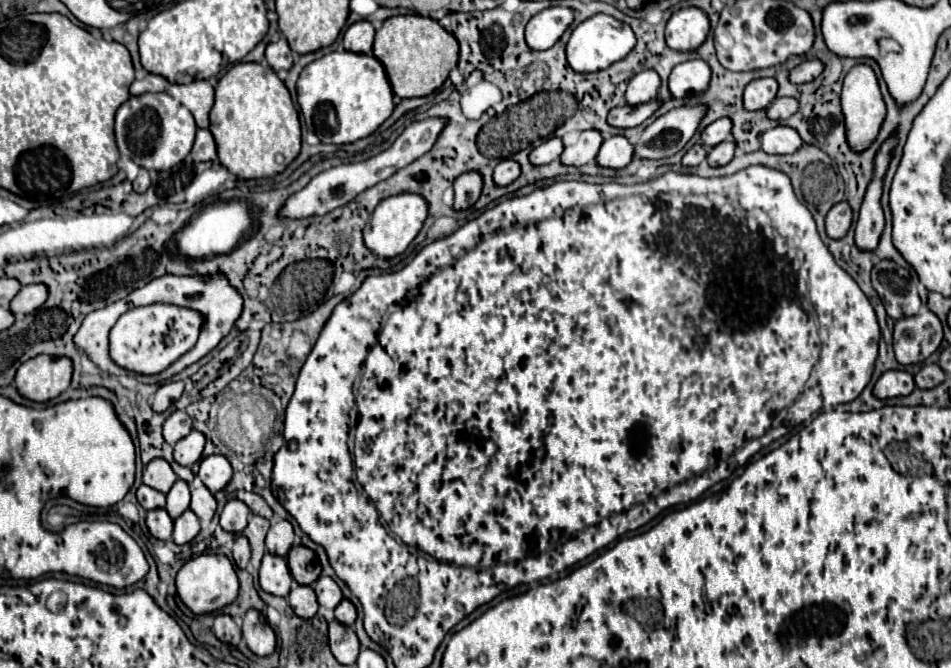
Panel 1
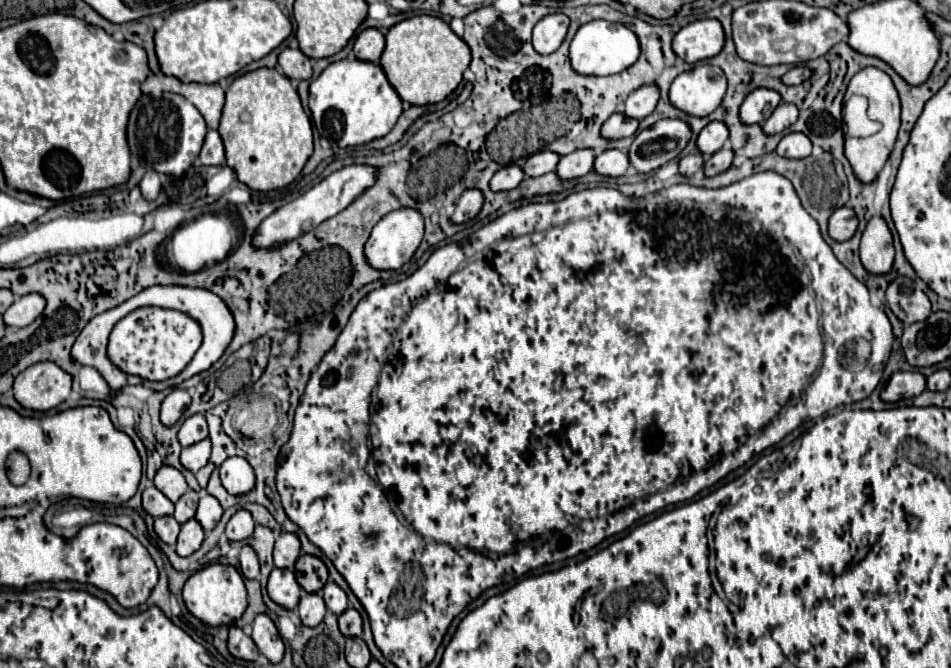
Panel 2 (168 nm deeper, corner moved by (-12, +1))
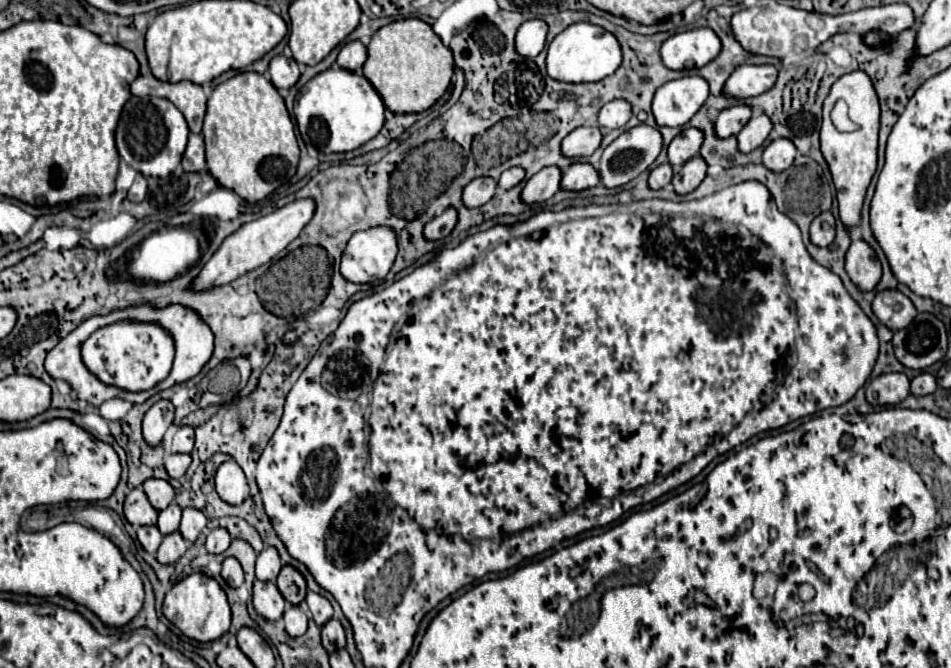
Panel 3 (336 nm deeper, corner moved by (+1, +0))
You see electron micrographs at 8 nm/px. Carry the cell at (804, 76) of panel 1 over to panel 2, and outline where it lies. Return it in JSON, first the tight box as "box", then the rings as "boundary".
{"box":[782,65,812,85],"boundary":[[[800,65],[800,67],[790,69],[790,71],[782,77],[782,81],[784,81],[786,85],[800,85],[800,83],[804,83],[804,81],[810,79],[810,77],[812,77],[812,69],[806,67],[806,65]]]}

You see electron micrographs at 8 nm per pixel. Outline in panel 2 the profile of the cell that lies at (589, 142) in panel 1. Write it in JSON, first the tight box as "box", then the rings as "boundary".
{"box":[556,149,596,179],"boundary":[[[576,149],[574,153],[564,155],[564,157],[560,159],[556,171],[558,171],[560,177],[564,177],[564,179],[576,179],[576,177],[582,177],[582,175],[586,175],[588,171],[592,171],[594,159],[596,159],[594,149]]]}

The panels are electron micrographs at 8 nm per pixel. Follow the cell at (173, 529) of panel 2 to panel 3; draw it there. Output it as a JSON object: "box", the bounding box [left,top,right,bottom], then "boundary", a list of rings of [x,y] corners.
{"box":[137,526,163,556],"boundary":[[[139,526],[137,528],[137,540],[145,548],[145,552],[149,552],[149,554],[155,556],[155,552],[157,552],[163,536],[161,536],[161,532],[159,532],[157,526]]]}

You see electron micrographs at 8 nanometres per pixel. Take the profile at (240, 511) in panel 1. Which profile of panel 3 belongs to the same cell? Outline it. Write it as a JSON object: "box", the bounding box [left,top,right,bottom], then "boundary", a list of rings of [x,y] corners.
{"box":[205,528,231,554],"boundary":[[[215,528],[215,530],[211,530],[209,536],[207,536],[205,550],[207,550],[209,554],[223,554],[223,552],[229,548],[229,544],[231,544],[229,532],[223,530],[223,528]]]}

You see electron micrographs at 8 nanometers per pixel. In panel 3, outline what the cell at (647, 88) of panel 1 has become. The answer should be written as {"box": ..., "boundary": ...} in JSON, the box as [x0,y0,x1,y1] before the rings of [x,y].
{"box":[597,100,631,128],"boundary":[[[613,100],[601,106],[597,114],[597,124],[599,128],[621,128],[629,122],[631,118],[631,106],[627,106],[625,100]]]}

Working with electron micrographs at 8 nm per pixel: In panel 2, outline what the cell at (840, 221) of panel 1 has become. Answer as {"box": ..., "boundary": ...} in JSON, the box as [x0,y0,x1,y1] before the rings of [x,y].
{"box":[828,205,858,241],"boundary":[[[844,205],[832,213],[828,233],[836,241],[848,241],[856,233],[856,227],[858,227],[858,217],[854,209],[850,205]]]}

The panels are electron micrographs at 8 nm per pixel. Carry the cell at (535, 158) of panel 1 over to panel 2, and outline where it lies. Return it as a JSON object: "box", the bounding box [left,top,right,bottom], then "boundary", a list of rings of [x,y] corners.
{"box":[524,151,560,177],"boundary":[[[538,151],[534,155],[528,157],[526,165],[524,165],[524,173],[530,175],[530,177],[538,177],[538,175],[544,175],[544,173],[550,173],[556,169],[560,161],[560,155],[554,153],[554,151]]]}

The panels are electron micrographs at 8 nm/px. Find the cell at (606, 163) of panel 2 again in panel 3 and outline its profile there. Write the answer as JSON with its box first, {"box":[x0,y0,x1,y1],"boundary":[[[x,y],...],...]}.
{"box":[561,162,599,192],"boundary":[[[585,162],[569,166],[569,170],[563,172],[561,176],[561,190],[581,192],[597,184],[599,184],[599,172],[591,164],[585,164]]]}

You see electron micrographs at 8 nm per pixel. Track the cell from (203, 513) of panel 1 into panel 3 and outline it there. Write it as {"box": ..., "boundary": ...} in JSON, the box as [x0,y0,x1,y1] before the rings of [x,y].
{"box":[179,510,207,542],"boundary":[[[183,510],[183,518],[181,518],[181,526],[179,526],[179,534],[187,540],[187,542],[195,542],[197,536],[201,534],[201,530],[205,528],[207,518],[205,514],[199,514],[199,510]]]}

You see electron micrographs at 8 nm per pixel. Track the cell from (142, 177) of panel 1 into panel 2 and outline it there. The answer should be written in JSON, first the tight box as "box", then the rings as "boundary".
{"box":[140,169,160,201],"boundary":[[[148,169],[146,175],[142,177],[140,191],[142,191],[144,199],[148,199],[148,201],[154,201],[158,197],[158,193],[160,193],[160,179],[158,179],[158,173],[154,169]]]}

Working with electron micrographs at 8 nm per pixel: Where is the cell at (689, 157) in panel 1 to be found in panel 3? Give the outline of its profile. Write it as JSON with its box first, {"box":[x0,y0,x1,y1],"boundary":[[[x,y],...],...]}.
{"box":[647,162,673,190],"boundary":[[[665,162],[665,164],[661,164],[661,166],[657,166],[657,168],[651,170],[651,174],[649,174],[649,178],[647,178],[647,184],[649,184],[651,190],[659,190],[659,188],[667,186],[667,184],[671,182],[671,178],[673,178],[671,164]]]}

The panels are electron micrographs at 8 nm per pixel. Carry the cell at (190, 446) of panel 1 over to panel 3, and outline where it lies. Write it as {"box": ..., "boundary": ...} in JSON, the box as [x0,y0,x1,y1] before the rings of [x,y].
{"box":[163,454,191,480],"boundary":[[[167,454],[165,460],[163,460],[163,466],[165,466],[169,478],[175,478],[175,480],[185,476],[189,464],[191,464],[191,456],[189,454]]]}

